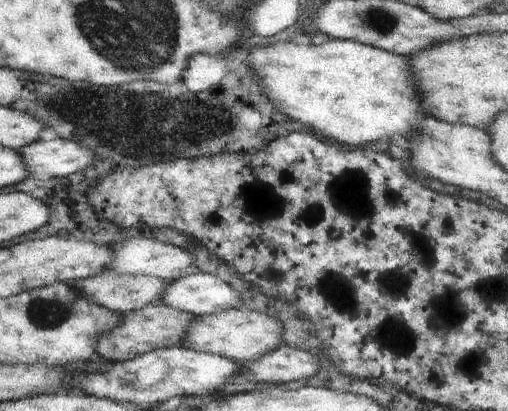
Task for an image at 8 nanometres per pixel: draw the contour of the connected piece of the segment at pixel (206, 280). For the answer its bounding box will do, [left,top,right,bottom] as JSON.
[159,267,243,317]

